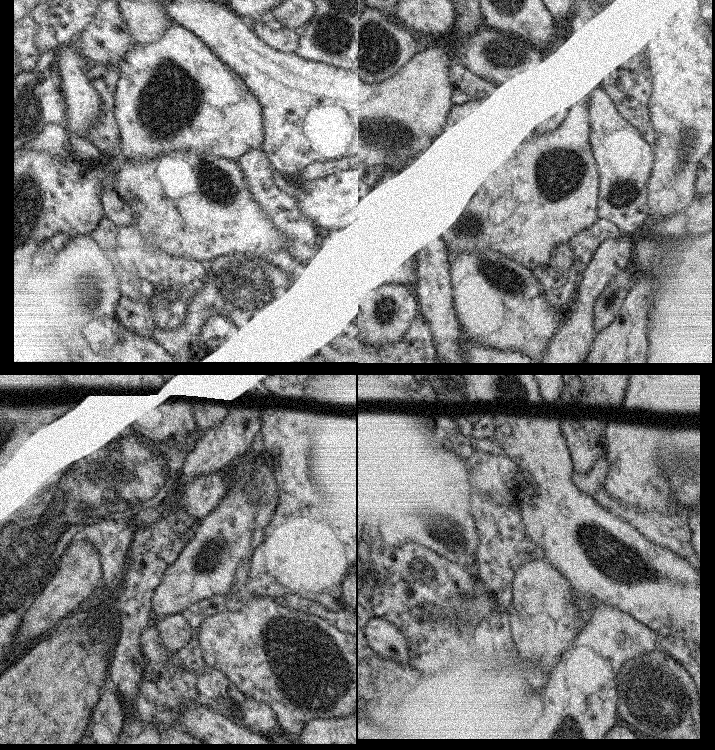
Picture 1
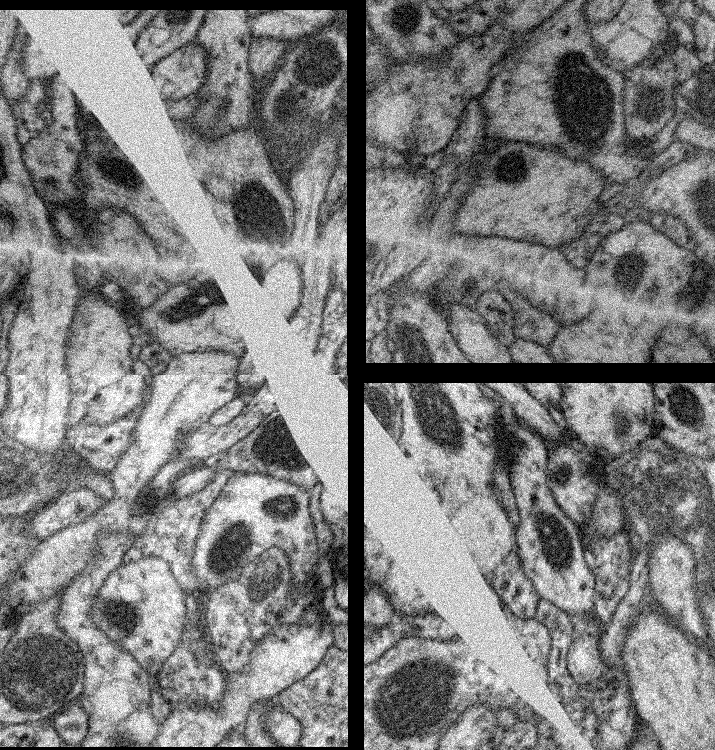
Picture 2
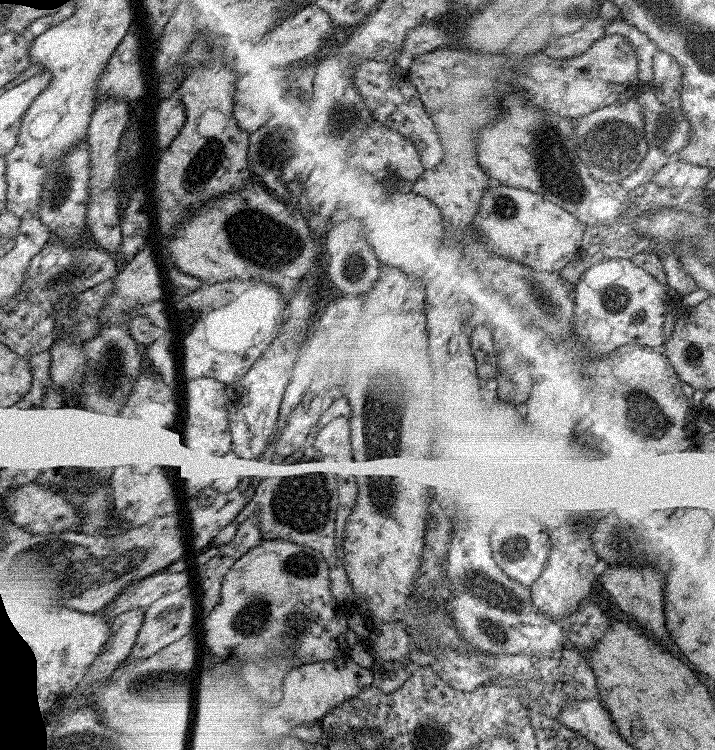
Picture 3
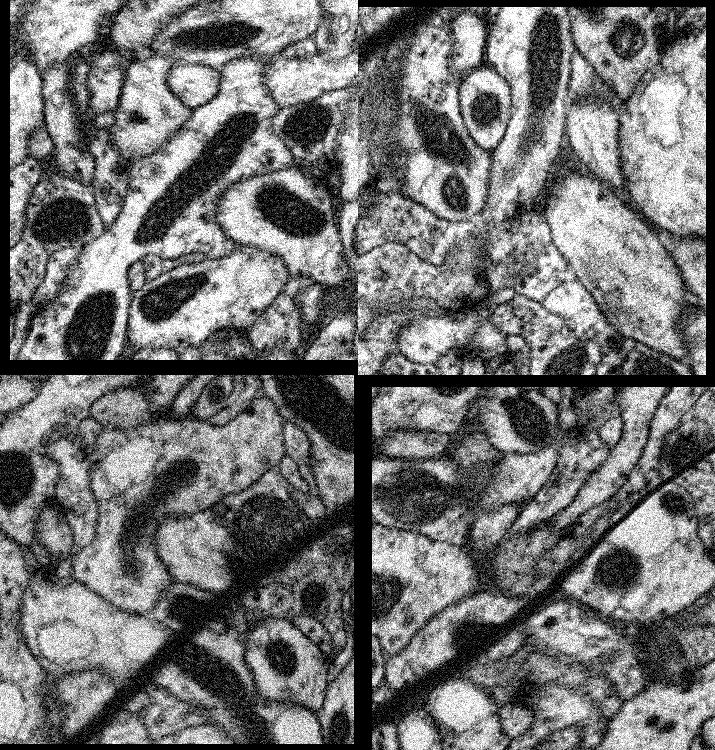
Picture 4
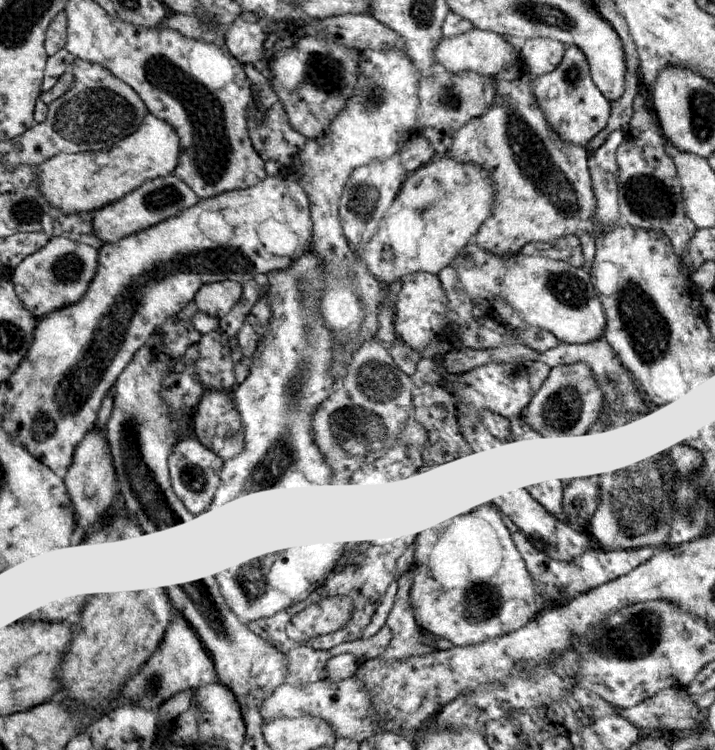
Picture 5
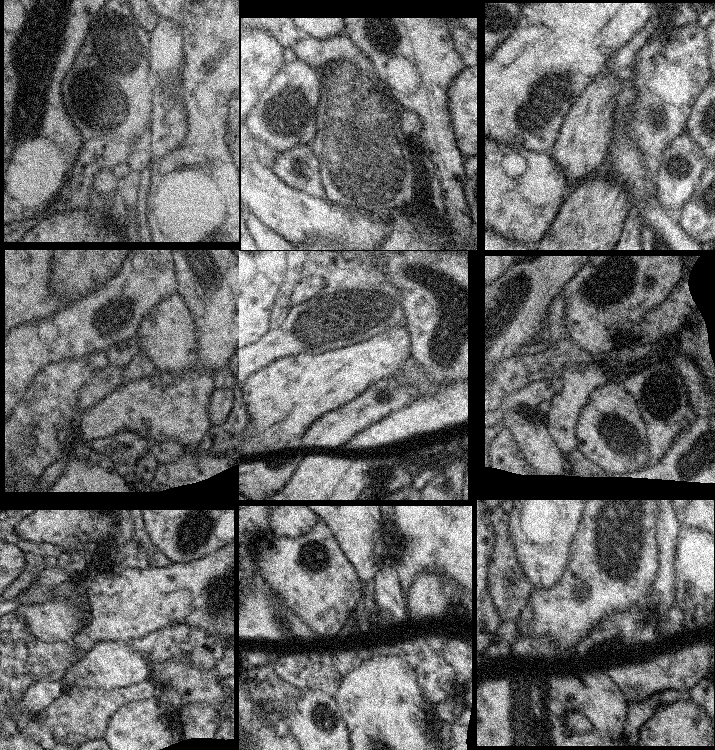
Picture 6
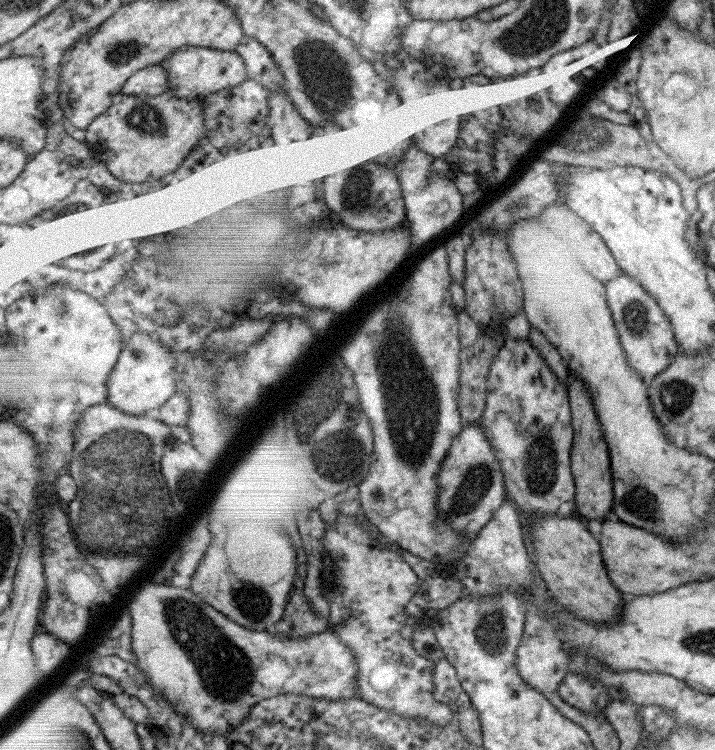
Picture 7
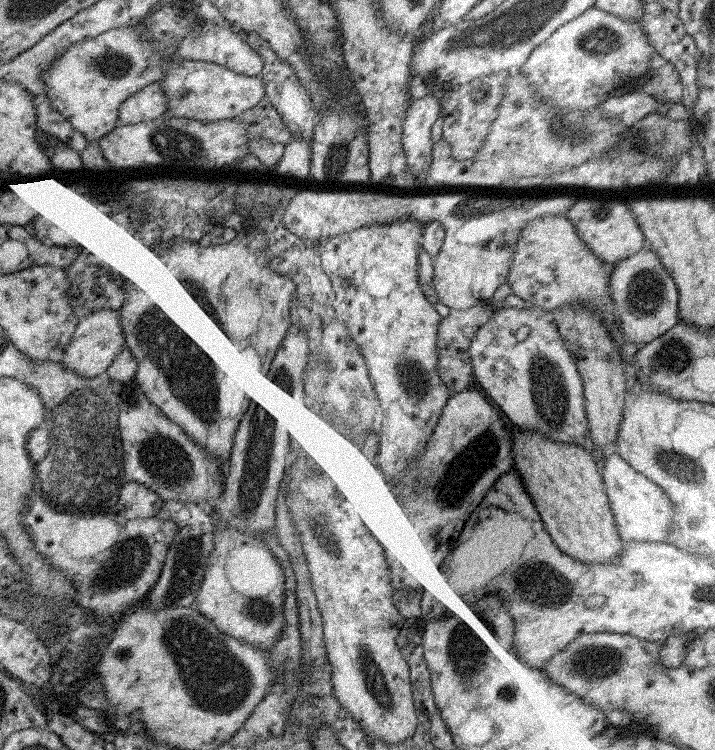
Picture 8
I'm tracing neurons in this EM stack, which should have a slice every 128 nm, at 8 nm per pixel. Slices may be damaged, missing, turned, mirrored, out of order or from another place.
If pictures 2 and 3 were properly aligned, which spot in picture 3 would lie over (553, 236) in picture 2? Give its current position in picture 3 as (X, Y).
(546, 264)

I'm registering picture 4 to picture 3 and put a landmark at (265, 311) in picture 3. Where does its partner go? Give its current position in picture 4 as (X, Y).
(280, 270)

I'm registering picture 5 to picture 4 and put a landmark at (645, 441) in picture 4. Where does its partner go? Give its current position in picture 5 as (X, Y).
(452, 420)

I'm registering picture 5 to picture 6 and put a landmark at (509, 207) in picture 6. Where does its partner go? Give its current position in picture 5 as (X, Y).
(34, 529)

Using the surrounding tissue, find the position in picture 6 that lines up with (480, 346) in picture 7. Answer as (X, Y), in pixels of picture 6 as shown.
(444, 480)

